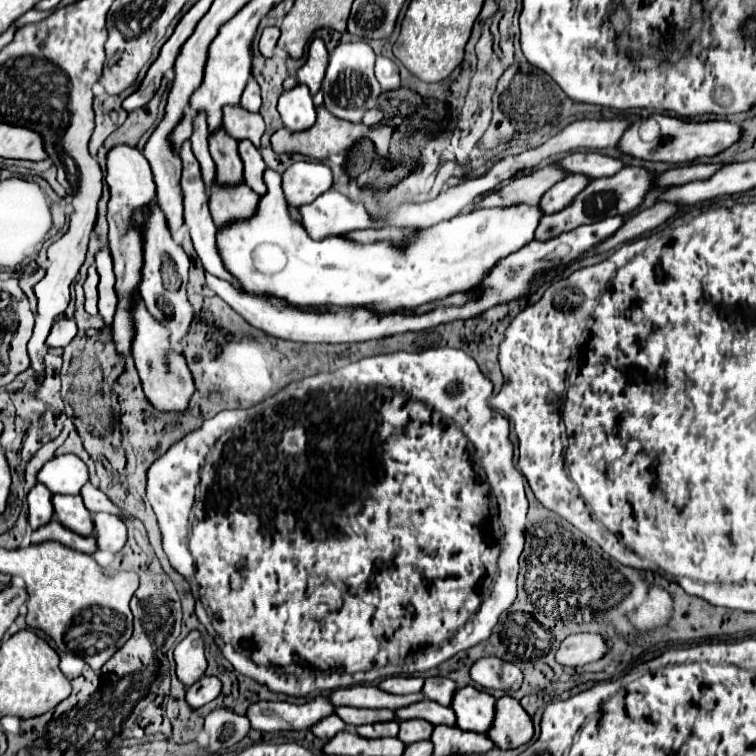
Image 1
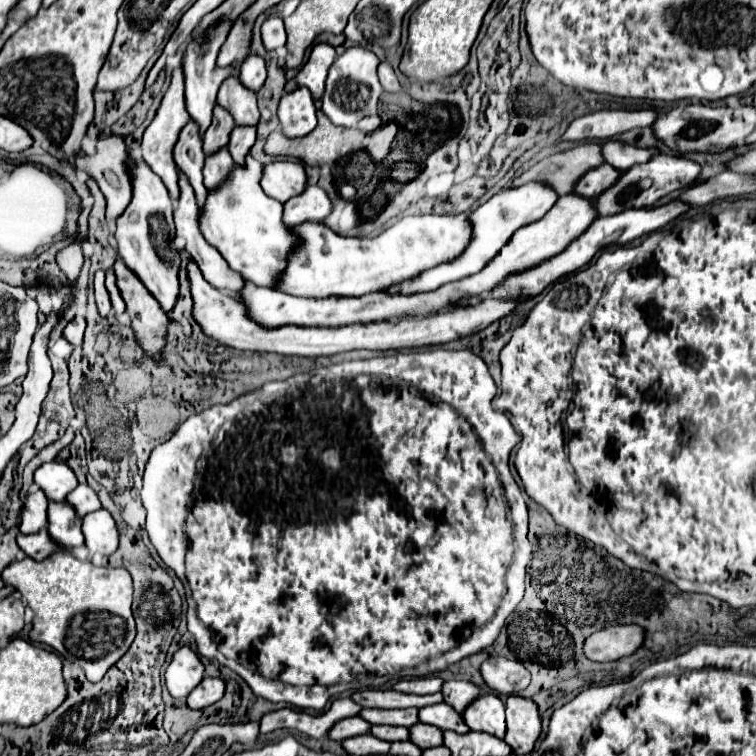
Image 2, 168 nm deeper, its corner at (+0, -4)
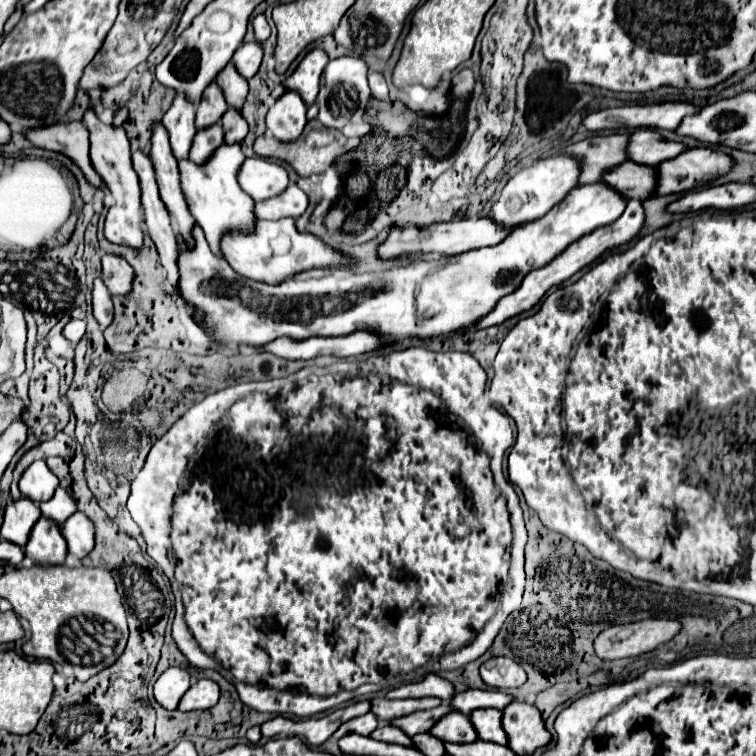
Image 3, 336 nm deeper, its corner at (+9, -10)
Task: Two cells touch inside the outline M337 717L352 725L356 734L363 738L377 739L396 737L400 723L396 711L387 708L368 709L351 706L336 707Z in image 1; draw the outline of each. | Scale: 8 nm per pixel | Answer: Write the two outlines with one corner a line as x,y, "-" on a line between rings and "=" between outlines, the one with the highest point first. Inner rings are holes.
351,706
336,707
337,717
341,721
345,721
352,725
353,729
356,726
364,724
375,724
377,722
387,722
396,719
396,711
387,708
382,709
368,709
368,708
354,708
=
398,720
377,722
375,724
364,724
354,728
355,733
363,738
377,739
396,737
399,733
400,723

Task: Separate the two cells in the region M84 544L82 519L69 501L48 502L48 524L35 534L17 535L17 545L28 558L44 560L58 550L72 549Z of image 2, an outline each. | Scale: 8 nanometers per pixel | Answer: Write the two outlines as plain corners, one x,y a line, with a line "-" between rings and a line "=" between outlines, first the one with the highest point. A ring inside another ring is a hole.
69,501
48,502
48,524
46,529
51,538
64,549
84,544
82,519
=
42,528
40,532
36,532
35,534
25,535
19,533
17,535
17,545
19,545
20,550
25,552
28,558
38,561
49,558
51,554
64,549
51,538
46,528

